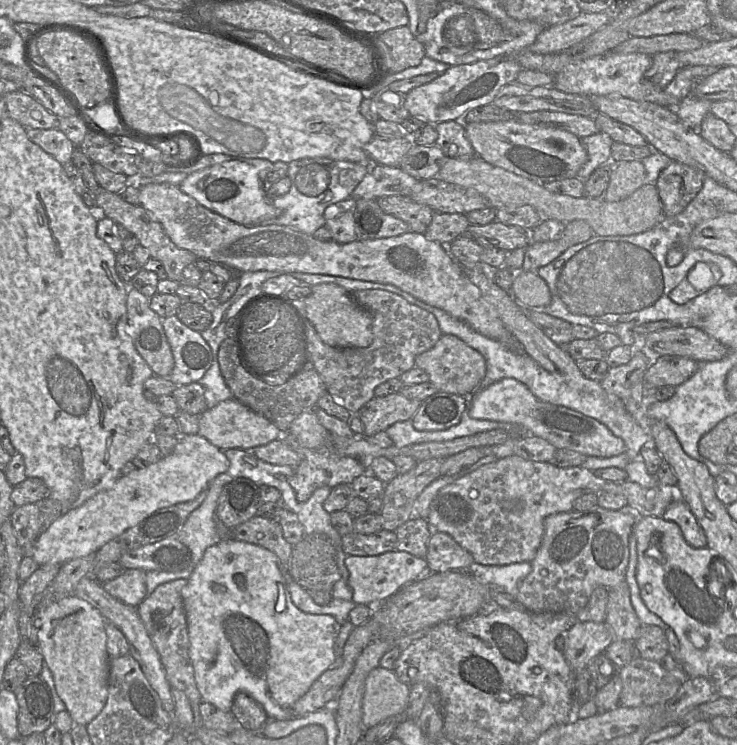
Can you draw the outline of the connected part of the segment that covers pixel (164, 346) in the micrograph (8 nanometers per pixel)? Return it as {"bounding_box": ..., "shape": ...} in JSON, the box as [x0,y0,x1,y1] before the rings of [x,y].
{"bounding_box":[127,287,175,377],"shape":[[[129,287],[127,295],[127,319],[138,353],[154,375],[168,377],[175,362],[163,329],[163,319],[151,308],[150,298],[133,287]]]}

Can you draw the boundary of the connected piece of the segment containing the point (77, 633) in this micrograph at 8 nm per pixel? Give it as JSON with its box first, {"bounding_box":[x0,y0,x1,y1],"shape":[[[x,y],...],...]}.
{"bounding_box":[36,595,110,726],"shape":[[[75,595],[64,597],[36,613],[42,618],[38,649],[53,675],[56,691],[74,724],[86,726],[102,711],[108,698],[110,657],[106,648],[106,619]]]}

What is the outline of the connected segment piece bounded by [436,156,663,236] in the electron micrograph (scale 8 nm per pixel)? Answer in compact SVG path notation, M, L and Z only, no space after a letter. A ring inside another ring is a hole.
M479 156L470 159L446 158L436 177L476 190L496 209L503 206L531 205L540 213L542 219L559 220L565 225L573 220L584 220L598 236L638 234L651 229L663 218L662 203L653 183L642 185L632 195L617 202L586 196L575 198L552 193L543 185L494 166Z

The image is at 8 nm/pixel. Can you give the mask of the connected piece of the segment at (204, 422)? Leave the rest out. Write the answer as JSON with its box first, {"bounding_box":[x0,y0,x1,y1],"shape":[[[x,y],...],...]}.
{"bounding_box":[198,398,283,451],"shape":[[[234,398],[206,409],[199,416],[198,435],[204,437],[222,451],[227,449],[253,450],[258,446],[280,439],[282,434],[283,432],[268,419],[256,414]]]}

